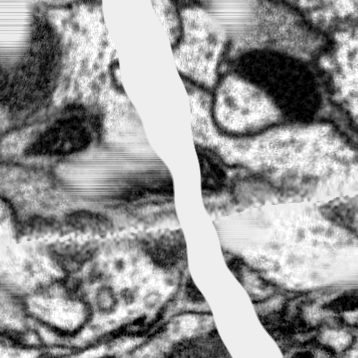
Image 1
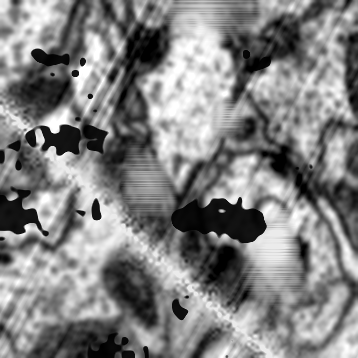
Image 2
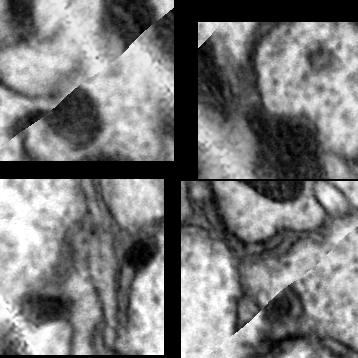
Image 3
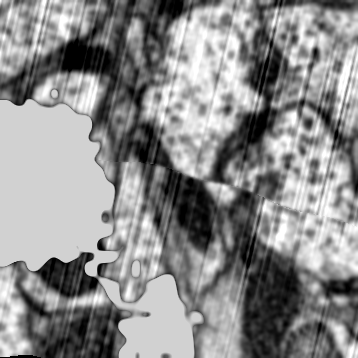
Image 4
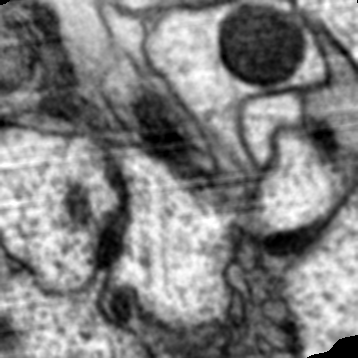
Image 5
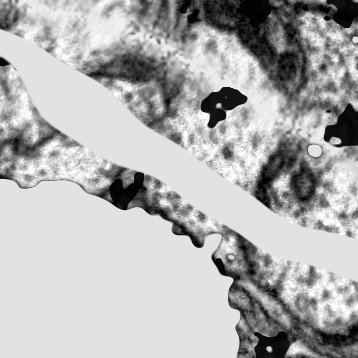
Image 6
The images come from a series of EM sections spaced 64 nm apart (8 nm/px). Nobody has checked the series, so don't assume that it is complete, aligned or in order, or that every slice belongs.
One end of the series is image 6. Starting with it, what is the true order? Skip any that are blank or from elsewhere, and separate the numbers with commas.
6, 5, 4, 3, 2, 1

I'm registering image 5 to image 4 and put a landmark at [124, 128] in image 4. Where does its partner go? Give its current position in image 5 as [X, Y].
[230, 192]

